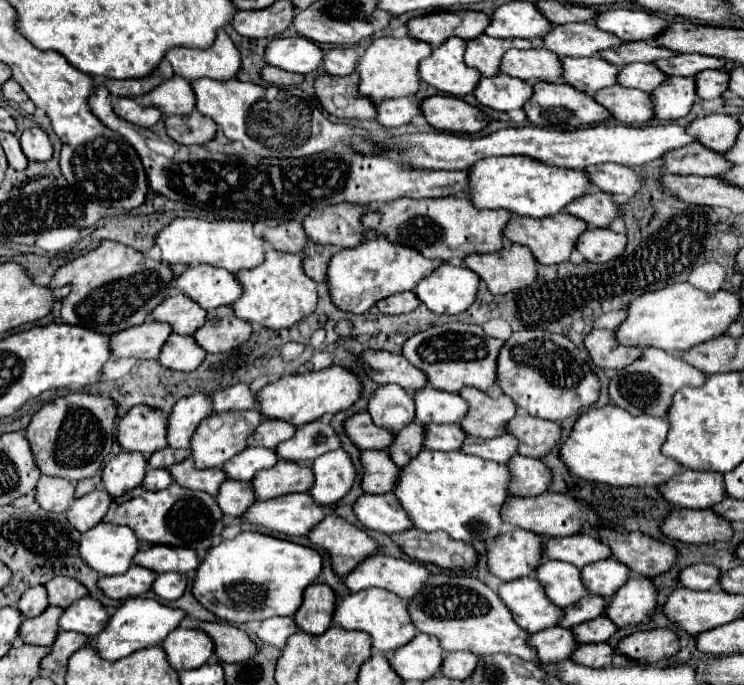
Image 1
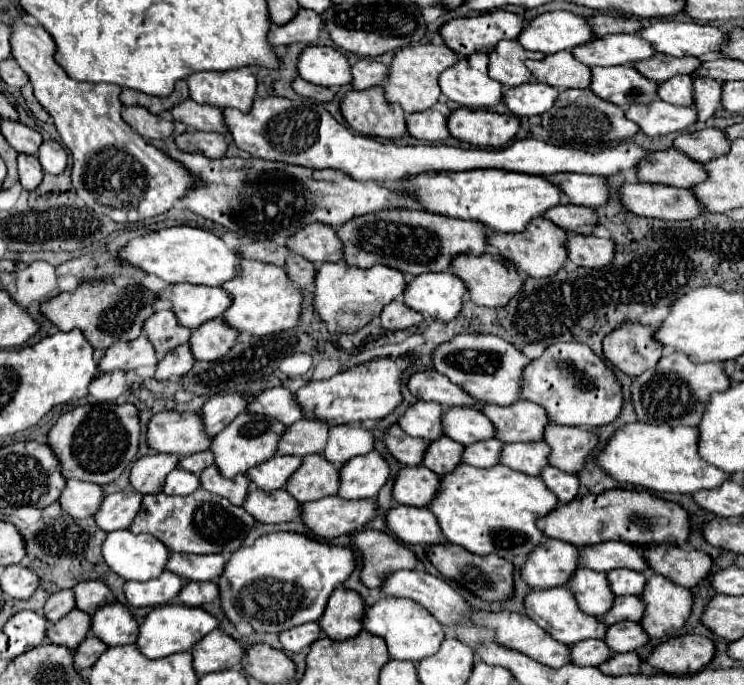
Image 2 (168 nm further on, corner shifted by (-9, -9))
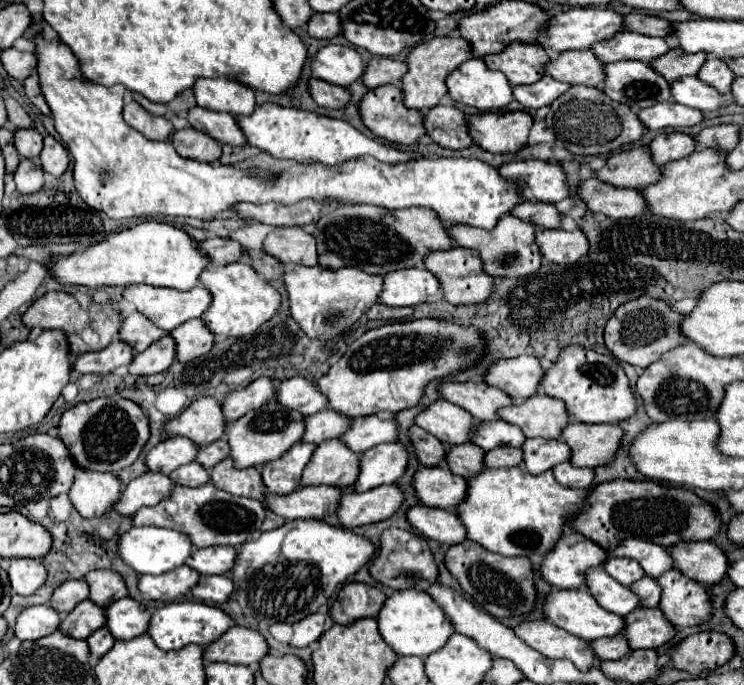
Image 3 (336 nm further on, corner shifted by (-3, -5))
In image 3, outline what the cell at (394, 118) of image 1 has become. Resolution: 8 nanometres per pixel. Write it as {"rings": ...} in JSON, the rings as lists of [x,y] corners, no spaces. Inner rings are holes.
{"rings":[[[436,105],[424,115],[424,127],[432,141],[448,149],[464,149],[472,145],[466,127],[466,115],[452,105]]]}

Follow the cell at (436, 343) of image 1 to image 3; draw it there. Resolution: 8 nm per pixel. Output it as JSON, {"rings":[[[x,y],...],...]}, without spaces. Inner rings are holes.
{"rings":[[[520,355],[514,359],[494,361],[484,373],[484,383],[508,393],[516,403],[520,403],[536,393],[542,375],[544,369],[536,357]]]}

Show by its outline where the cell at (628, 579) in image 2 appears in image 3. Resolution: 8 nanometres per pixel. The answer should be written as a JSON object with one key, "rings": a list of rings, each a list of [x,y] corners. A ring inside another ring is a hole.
{"rings":[[[606,559],[604,569],[610,577],[614,577],[616,581],[620,581],[622,585],[632,585],[634,581],[638,581],[640,577],[644,577],[644,571],[640,569],[640,565],[632,559]]]}

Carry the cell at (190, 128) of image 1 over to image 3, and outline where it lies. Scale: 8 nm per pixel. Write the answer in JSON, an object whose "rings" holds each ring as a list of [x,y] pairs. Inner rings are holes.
{"rings":[[[180,129],[172,135],[172,145],[176,149],[176,153],[180,153],[182,157],[188,159],[196,159],[196,161],[216,161],[222,153],[222,145],[218,141],[214,141],[212,137],[208,137],[202,131],[196,129]]]}

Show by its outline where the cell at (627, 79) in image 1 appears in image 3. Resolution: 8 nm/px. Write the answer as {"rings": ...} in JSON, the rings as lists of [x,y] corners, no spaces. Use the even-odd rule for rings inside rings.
{"rings":[[[682,77],[680,81],[674,81],[670,85],[670,93],[676,103],[696,107],[700,111],[716,111],[726,105],[716,89],[704,85],[696,77]]]}

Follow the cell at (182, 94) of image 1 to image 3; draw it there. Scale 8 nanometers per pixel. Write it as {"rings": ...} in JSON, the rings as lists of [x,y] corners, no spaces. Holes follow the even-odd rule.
{"rings":[[[196,105],[188,111],[186,119],[194,129],[204,131],[206,135],[214,137],[218,143],[228,143],[236,147],[246,145],[246,137],[242,135],[236,119],[228,117],[228,113],[208,113],[208,109],[200,109]]]}

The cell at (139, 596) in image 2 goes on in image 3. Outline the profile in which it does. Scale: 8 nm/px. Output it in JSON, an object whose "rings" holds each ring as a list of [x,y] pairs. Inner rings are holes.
{"rings":[[[182,565],[180,569],[172,569],[172,573],[162,573],[162,575],[142,575],[138,579],[138,591],[152,601],[176,601],[184,597],[192,585],[200,579],[200,573],[190,569],[188,565]]]}

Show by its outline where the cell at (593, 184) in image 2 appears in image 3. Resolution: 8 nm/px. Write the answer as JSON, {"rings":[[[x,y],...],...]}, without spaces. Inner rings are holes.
{"rings":[[[538,159],[512,161],[498,167],[500,175],[516,181],[522,187],[524,201],[546,201],[558,203],[570,197],[570,185],[560,163],[548,163]]]}

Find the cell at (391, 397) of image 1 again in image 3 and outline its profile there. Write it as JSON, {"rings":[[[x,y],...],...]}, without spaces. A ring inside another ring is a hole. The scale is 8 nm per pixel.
{"rings":[[[438,399],[436,403],[420,411],[414,423],[424,431],[432,433],[436,439],[444,441],[444,445],[458,445],[470,441],[468,433],[476,425],[468,411],[444,399]]]}

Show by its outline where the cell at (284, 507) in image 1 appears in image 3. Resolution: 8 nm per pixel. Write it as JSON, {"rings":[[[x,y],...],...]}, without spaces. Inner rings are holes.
{"rings":[[[396,485],[370,489],[368,493],[348,493],[340,497],[336,517],[344,529],[354,529],[392,517],[402,505],[402,499],[402,491]]]}

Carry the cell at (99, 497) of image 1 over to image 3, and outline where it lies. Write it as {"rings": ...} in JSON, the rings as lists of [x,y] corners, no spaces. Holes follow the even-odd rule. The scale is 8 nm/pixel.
{"rings":[[[144,473],[122,489],[122,495],[112,505],[112,509],[118,515],[132,517],[140,507],[156,505],[162,497],[168,497],[172,489],[174,483],[170,477],[162,473]]]}

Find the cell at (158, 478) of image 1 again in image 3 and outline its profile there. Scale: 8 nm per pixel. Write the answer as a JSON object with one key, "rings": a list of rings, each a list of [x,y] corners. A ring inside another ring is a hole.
{"rings":[[[188,463],[176,471],[170,473],[170,479],[176,483],[176,485],[186,485],[186,487],[200,487],[204,483],[210,481],[210,473],[202,467],[202,465],[196,465],[196,463]]]}

